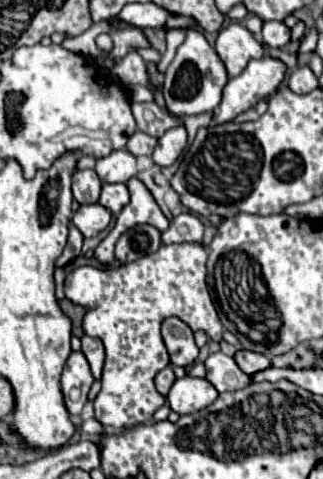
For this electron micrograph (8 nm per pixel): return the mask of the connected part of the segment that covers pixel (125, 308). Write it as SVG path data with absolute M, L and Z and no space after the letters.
M163 244L157 252L116 269L81 266L67 274L64 285L67 300L87 308L83 330L87 336L103 340L107 352L101 392L93 402L95 418L103 426L121 430L151 422L153 414L165 404L165 398L153 384L155 374L169 366L169 354L161 336L161 322L165 318L177 316L193 332L203 330L213 342L221 342L223 324L205 284L205 264L207 252L201 244Z

